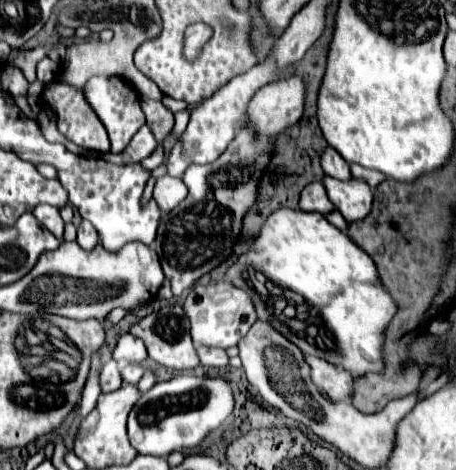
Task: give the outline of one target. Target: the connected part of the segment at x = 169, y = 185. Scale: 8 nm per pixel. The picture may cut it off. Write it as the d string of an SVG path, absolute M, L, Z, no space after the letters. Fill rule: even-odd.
M159 177L155 183L155 191L153 191L153 199L159 203L159 207L163 211L169 211L173 207L177 207L187 195L185 183L177 177Z

